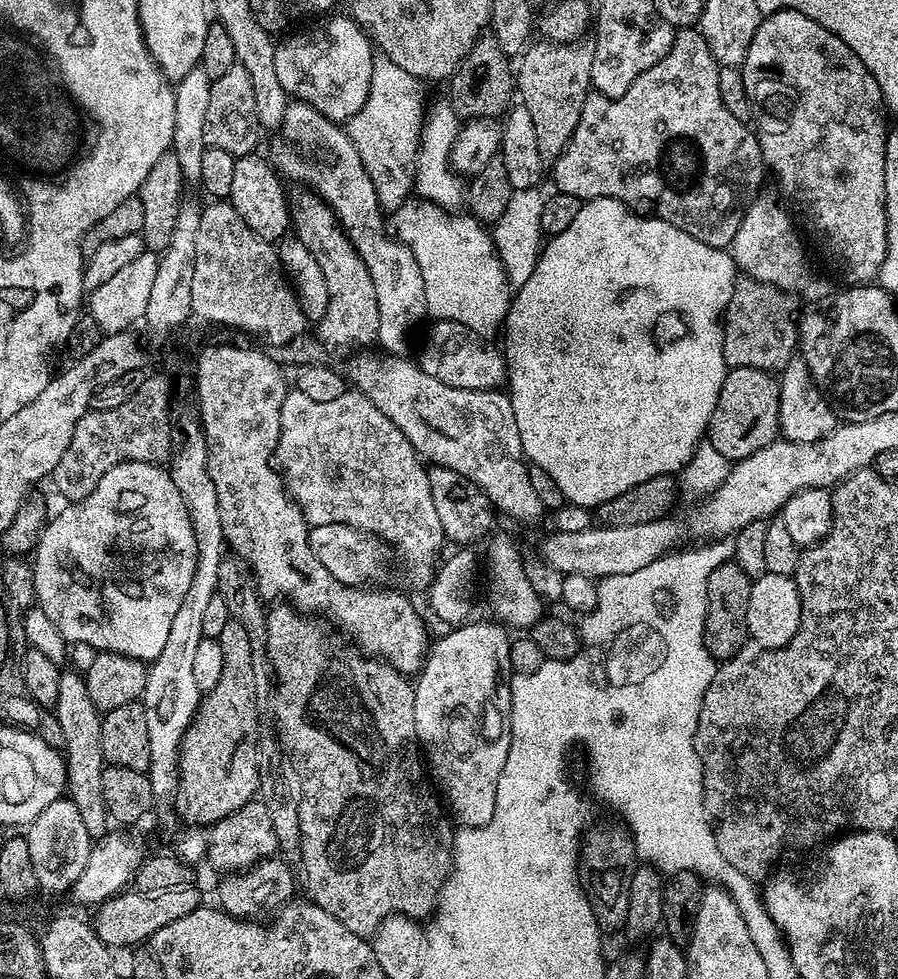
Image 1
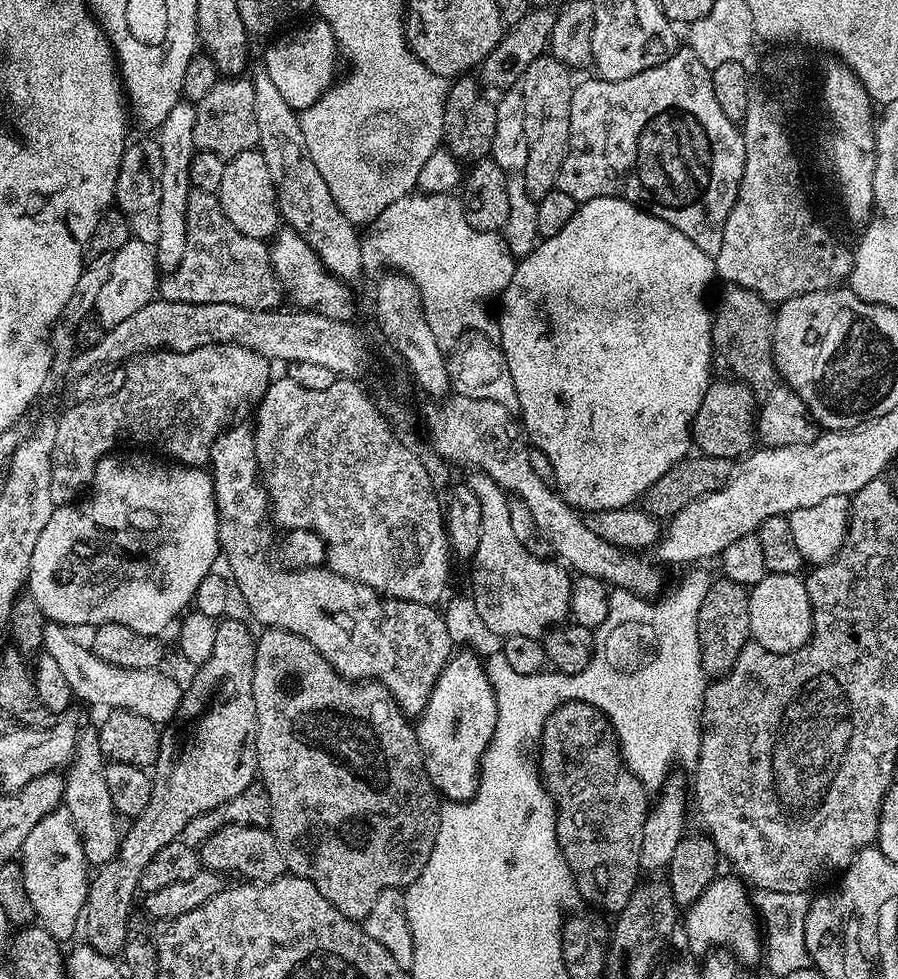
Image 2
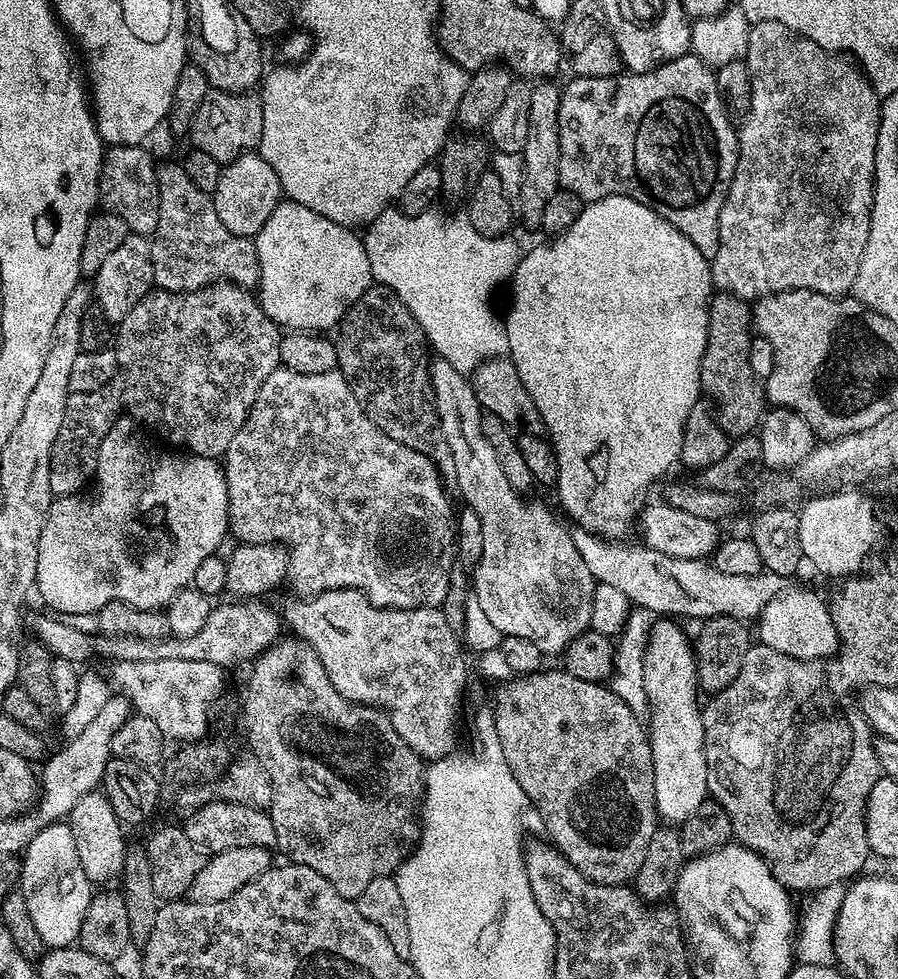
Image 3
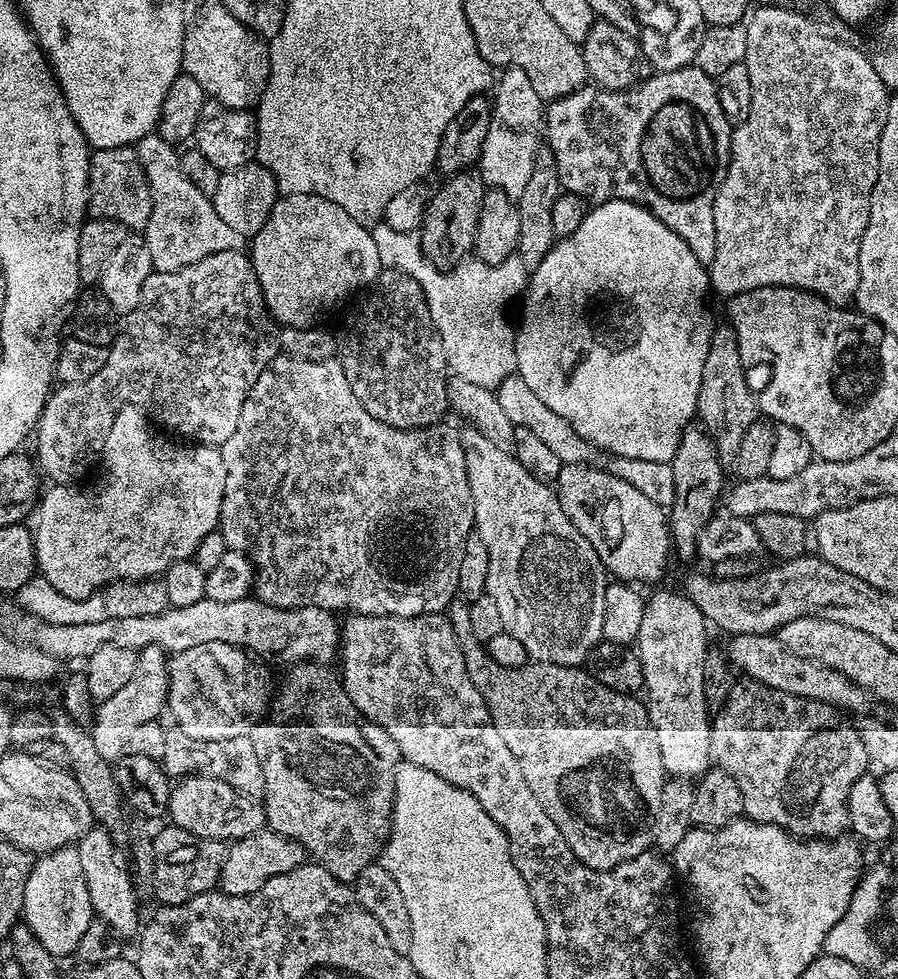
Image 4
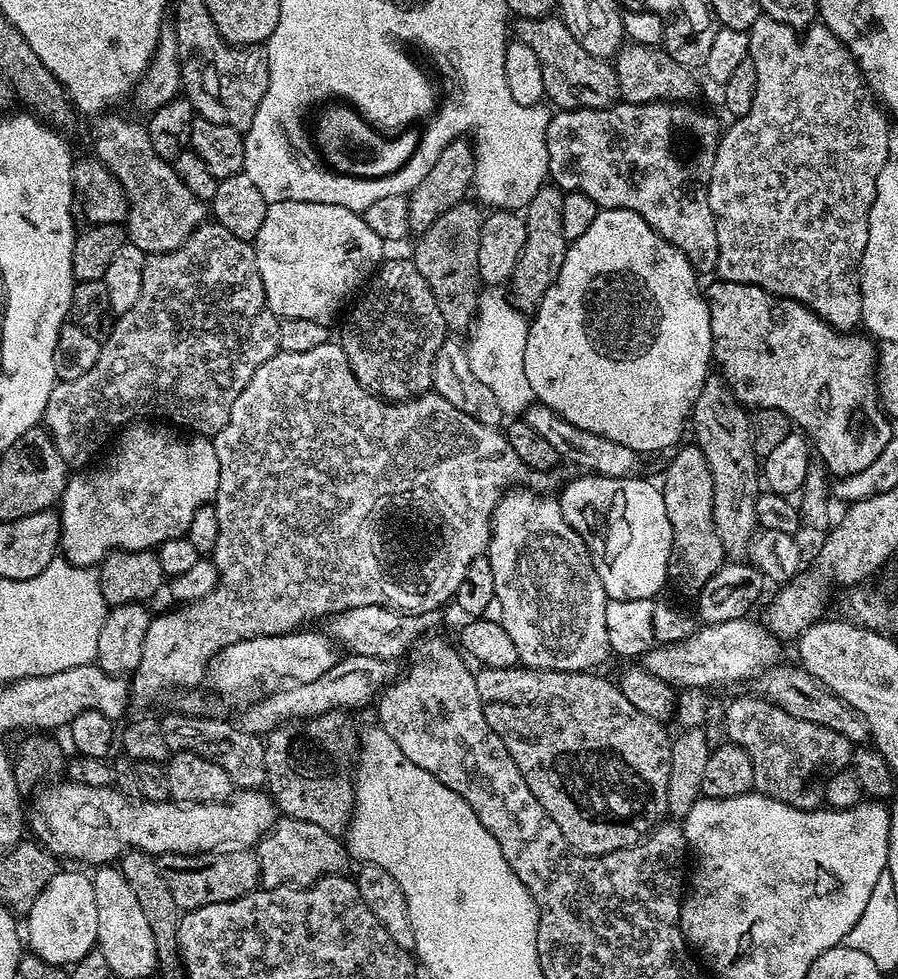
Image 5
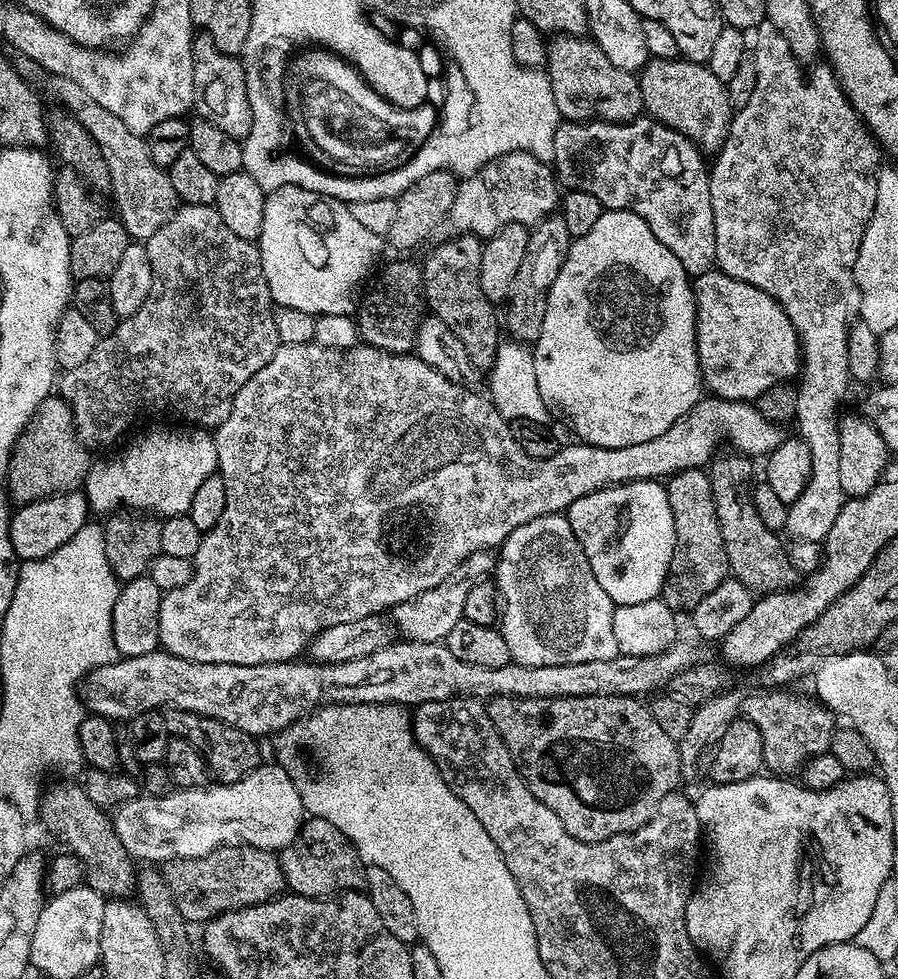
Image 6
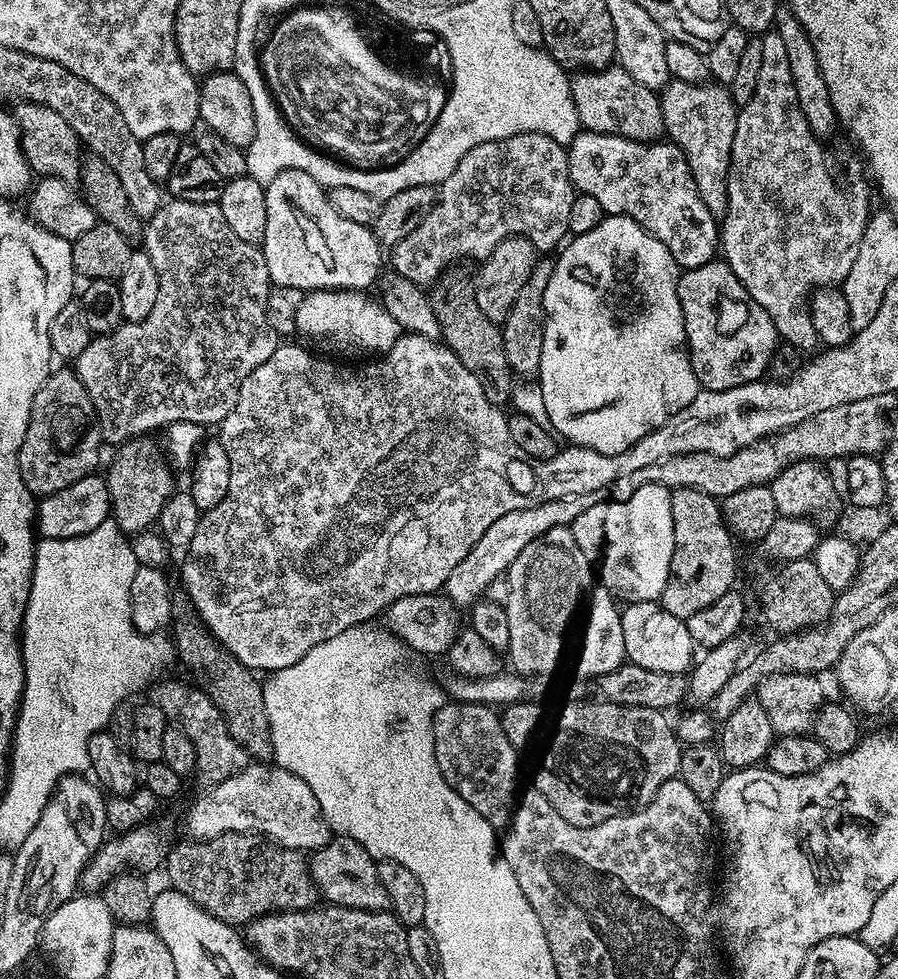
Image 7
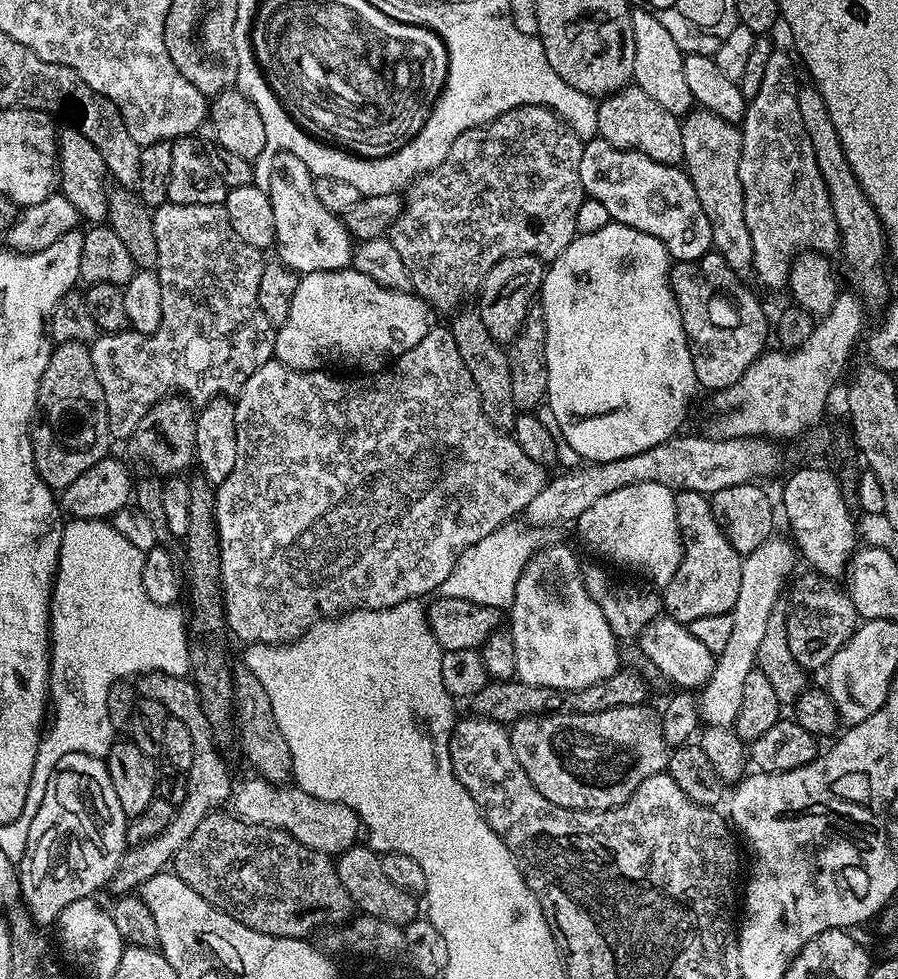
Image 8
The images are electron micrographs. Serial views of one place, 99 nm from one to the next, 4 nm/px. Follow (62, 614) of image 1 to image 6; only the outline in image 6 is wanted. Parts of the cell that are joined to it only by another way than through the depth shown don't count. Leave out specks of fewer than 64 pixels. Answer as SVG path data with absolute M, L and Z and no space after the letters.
M180 426L184 428L148 428L141 436L136 436L117 456L112 456L109 460L100 460L91 465L88 469L88 477L84 479L82 491L86 499L88 499L89 509L93 513L104 512L103 514L112 514L117 511L119 504L125 504L125 509L139 510L144 514L151 514L156 518L167 518L170 516L183 516L190 510L190 502L194 502L194 493L198 491L198 486L202 486L202 482L206 482L206 478L210 478L218 468L216 462L216 441L213 433L203 426Z

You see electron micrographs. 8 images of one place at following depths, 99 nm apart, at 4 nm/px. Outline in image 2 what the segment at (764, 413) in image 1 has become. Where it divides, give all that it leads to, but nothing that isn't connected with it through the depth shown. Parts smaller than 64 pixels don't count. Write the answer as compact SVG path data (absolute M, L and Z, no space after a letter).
M716 379L709 383L706 394L702 398L702 406L698 406L698 414L694 414L692 419L690 429L692 444L700 447L697 449L705 456L726 458L736 462L749 455L757 443L758 396L740 380Z

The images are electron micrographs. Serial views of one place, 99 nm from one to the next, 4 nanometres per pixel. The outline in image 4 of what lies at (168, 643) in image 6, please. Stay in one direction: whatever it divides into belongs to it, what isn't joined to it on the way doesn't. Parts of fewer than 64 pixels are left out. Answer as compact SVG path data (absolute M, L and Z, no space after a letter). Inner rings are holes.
M277 358L272 361L267 370L260 375L254 382L242 410L238 414L238 426L234 429L234 434L226 438L224 444L219 445L222 454L222 463L226 466L226 490L222 498L220 507L220 522L218 531L226 542L229 552L240 552L241 555L247 556L252 561L254 569L254 596L263 602L275 608L305 608L314 606L315 608L326 608L337 610L336 608L349 608L347 611L352 614L363 614L365 616L420 616L424 612L443 613L448 605L452 603L458 592L458 570L464 557L464 547L468 541L468 536L474 530L476 515L472 505L472 491L468 481L468 457L464 451L464 444L460 441L460 432L452 429L448 422L430 425L428 428L408 428L398 429L394 426L383 424L368 414L362 403L354 396L350 385L346 382L346 376L343 373L342 366L336 358L323 360L322 362L306 362L305 360L293 360L291 358ZM152 644L149 648L139 649L134 666L134 674L130 674L130 682L118 690L118 694L110 694L110 698L99 701L94 712L94 723L90 733L98 753L109 762L116 762L128 752L128 743L134 730L146 722L157 719L166 708L168 698L169 657L164 649Z

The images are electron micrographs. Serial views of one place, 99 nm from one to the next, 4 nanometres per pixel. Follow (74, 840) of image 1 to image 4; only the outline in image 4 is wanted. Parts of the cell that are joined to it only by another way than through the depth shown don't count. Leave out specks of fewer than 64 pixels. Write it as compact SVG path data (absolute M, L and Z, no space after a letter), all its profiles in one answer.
M75 847L59 848L53 852L45 852L33 863L30 878L26 878L24 891L23 923L30 926L30 930L58 958L71 957L76 951L78 942L92 924L94 913L90 906L90 894L86 894L86 878L82 878L82 862L78 858Z

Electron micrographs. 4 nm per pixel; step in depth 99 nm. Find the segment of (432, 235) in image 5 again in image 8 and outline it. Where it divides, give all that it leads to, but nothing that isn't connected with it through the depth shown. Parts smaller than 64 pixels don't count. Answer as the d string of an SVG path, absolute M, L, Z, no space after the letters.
M460 310L451 317L450 327L454 334L454 342L458 346L458 354L462 354L462 362L466 362L466 370L470 370L470 378L474 378L474 386L478 386L478 394L482 402L482 414L486 414L486 418L495 428L501 430L511 430L518 415L518 409L514 402L514 393L512 384L510 383L510 362L505 345L499 344L494 338L490 338L490 330L486 330L485 324L482 322L479 311L464 312L468 310Z

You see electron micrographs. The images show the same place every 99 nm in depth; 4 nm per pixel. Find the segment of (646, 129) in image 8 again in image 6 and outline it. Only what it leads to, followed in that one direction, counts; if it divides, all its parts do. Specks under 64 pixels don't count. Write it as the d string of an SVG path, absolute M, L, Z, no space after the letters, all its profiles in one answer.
M553 35L548 40L546 71L554 90L554 102L558 102L565 121L605 120L611 124L626 124L643 111L639 77L633 72L618 70L591 38Z

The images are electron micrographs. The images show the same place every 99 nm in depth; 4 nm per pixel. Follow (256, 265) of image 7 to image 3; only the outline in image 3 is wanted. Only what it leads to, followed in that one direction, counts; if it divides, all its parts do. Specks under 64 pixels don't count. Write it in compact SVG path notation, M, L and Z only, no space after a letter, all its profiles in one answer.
M227 282L207 284L206 287L199 288L193 292L153 290L147 296L143 296L138 302L138 306L134 306L134 310L130 310L130 314L126 314L126 318L122 318L118 322L118 331L114 336L114 351L118 365L116 377L101 392L73 392L68 397L66 414L62 414L62 426L58 430L58 438L54 442L54 450L50 458L50 490L53 497L74 496L85 491L86 485L96 474L96 455L100 449L102 438L112 429L112 425L116 423L118 417L124 413L127 413L132 418L141 418L140 416L144 416L145 425L143 424L143 427L145 429L153 428L161 436L161 438L159 437L161 441L169 440L169 442L164 442L172 446L179 446L193 456L223 457L224 451L228 449L230 441L234 438L234 434L238 434L238 430L242 430L242 422L246 422L246 418L254 406L254 398L258 398L258 390L262 386L262 382L266 382L266 378L270 378L273 370L281 367L281 335L282 329L280 325L275 324L261 310L259 299L249 289L241 288L239 284L229 284Z

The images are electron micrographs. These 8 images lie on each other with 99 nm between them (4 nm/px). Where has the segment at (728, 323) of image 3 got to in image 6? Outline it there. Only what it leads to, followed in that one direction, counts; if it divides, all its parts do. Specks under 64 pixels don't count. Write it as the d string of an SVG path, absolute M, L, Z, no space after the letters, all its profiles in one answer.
M735 450L727 454L729 456L717 455L711 461L710 475L714 510L718 510L718 530L722 530L722 546L726 546L729 573L754 594L782 592L797 587L798 573L788 559L786 544L776 537L779 535L773 529L764 525L754 510L753 461Z

